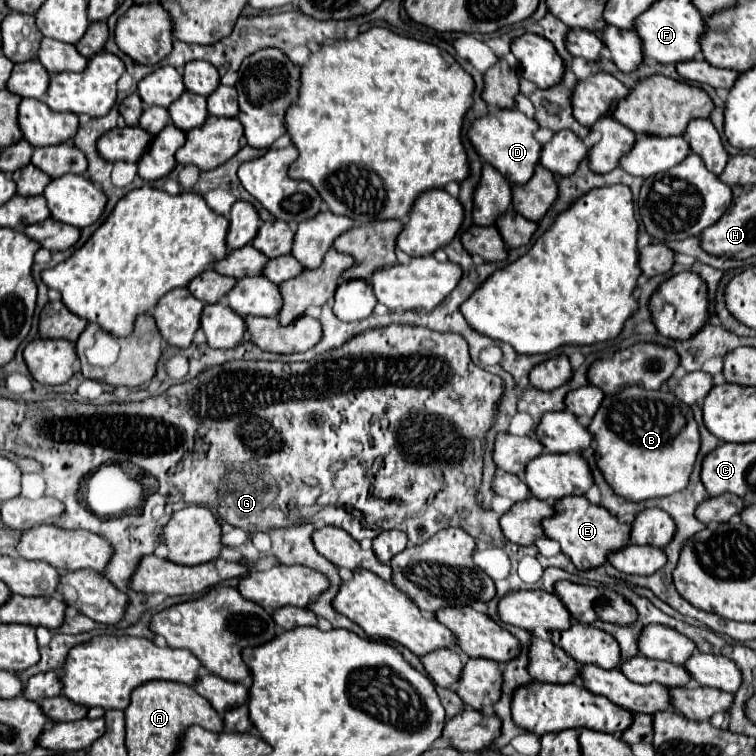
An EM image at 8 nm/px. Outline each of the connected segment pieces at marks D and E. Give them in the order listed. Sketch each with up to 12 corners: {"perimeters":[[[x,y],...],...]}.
{"perimeters":[[[520,110],[476,120],[476,152],[510,184],[532,178],[542,144]],[[582,498],[554,504],[544,534],[578,570],[630,544],[630,526]]]}

